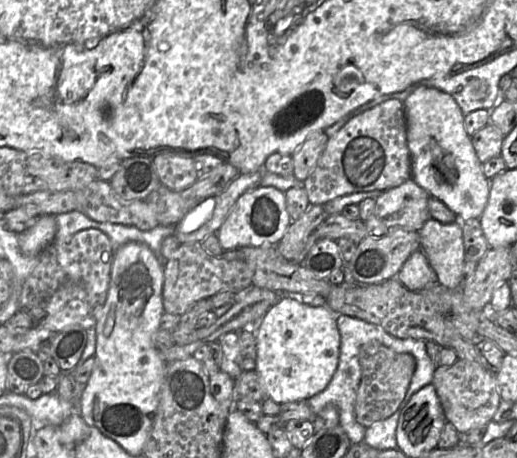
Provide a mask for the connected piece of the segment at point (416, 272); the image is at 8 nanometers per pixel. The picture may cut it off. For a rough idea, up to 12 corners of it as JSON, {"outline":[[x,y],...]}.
{"outline":[[421,249],[410,255],[396,278],[410,291],[436,282]]}

